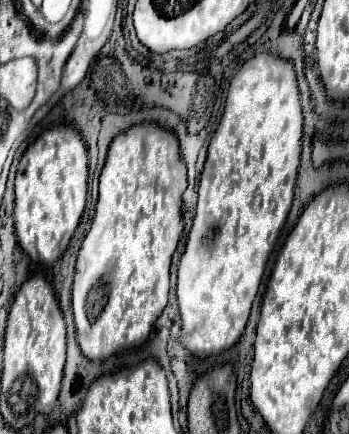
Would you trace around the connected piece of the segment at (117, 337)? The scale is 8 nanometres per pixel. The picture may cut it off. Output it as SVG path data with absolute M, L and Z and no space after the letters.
M139 123L119 133L109 147L107 161L99 177L99 199L89 233L85 235L73 279L73 315L77 341L87 359L107 359L119 347L143 343L157 317L167 305L169 267L177 243L183 235L183 191L187 171L179 149L179 139L163 125Z

